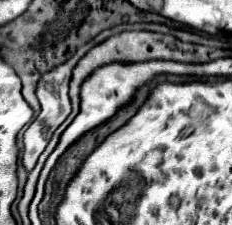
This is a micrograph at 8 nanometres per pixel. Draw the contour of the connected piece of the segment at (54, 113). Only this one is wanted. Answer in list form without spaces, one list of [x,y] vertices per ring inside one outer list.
[[[79,49],[71,59],[67,59],[65,63],[53,67],[51,71],[47,71],[39,83],[37,83],[37,99],[41,103],[41,113],[35,117],[35,121],[27,127],[27,131],[23,133],[23,167],[27,171],[31,171],[39,159],[39,155],[43,153],[43,149],[47,147],[53,131],[67,119],[67,115],[71,113],[71,103],[69,103],[69,79],[71,79],[71,69],[75,67],[75,63],[83,57],[83,49]]]

